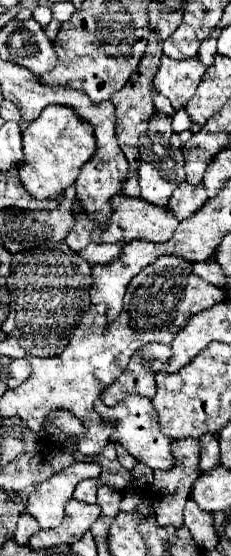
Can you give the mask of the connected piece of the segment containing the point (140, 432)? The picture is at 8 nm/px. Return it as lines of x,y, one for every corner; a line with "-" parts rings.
127,396
123,402
119,402
117,406
109,408
103,404
103,400
99,398
95,404
97,414
105,420
105,422
113,422
115,424
115,432
111,438
111,442
121,444
137,462
147,464
153,470
167,470
173,468
173,454
171,454
171,438
167,438
157,422
157,412
151,404
149,398
141,398
141,396

